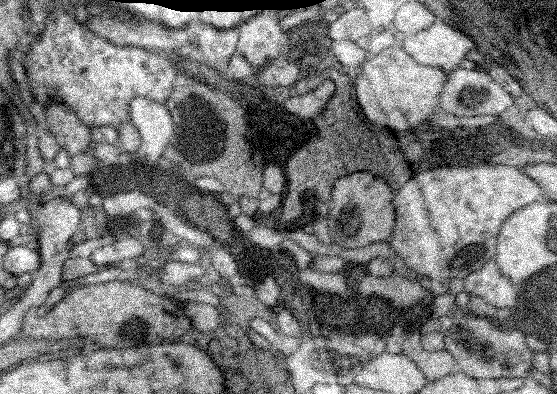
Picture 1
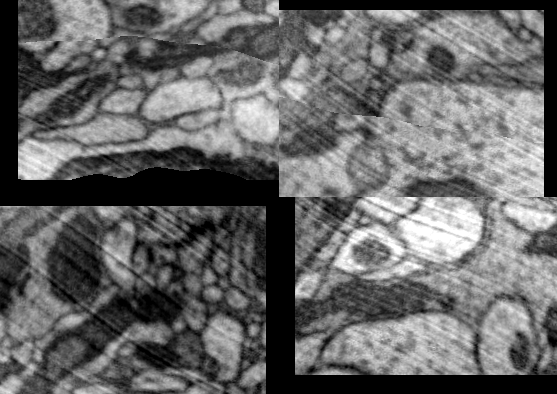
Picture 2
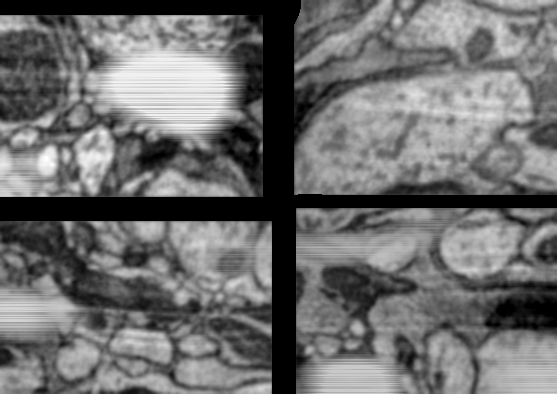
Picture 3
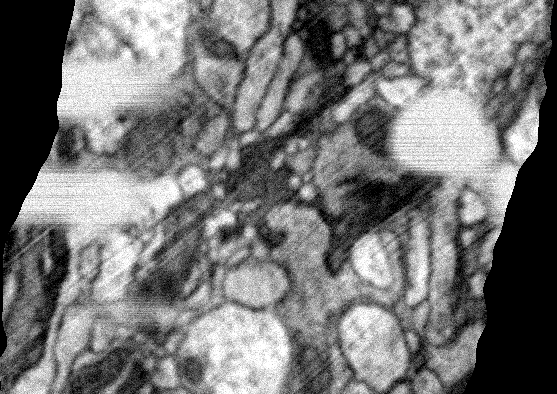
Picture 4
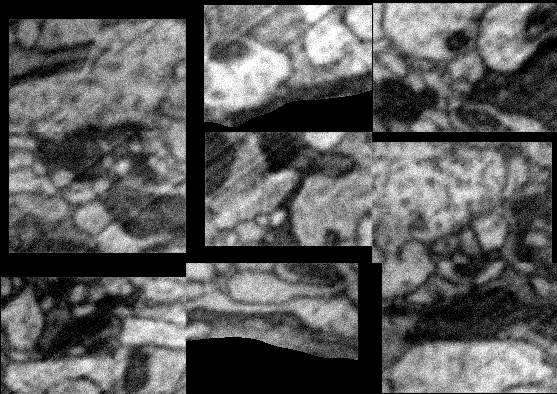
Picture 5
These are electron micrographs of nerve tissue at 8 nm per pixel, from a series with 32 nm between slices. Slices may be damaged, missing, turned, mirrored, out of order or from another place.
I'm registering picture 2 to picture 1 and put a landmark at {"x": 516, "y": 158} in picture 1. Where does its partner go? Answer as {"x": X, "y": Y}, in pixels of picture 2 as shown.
{"x": 342, "y": 319}

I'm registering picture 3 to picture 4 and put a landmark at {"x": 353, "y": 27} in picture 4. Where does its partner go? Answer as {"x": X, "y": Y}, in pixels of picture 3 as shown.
{"x": 137, "y": 125}

